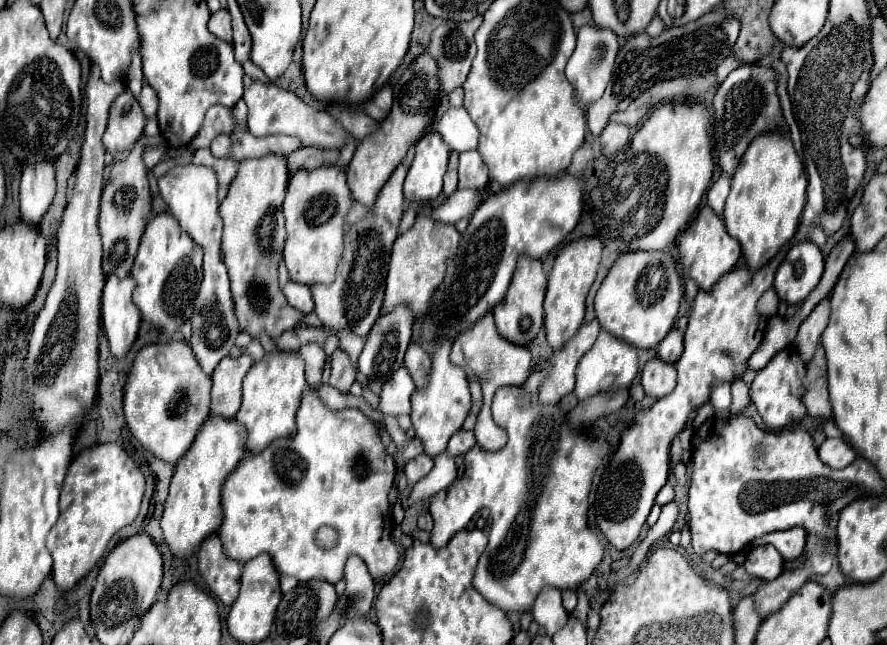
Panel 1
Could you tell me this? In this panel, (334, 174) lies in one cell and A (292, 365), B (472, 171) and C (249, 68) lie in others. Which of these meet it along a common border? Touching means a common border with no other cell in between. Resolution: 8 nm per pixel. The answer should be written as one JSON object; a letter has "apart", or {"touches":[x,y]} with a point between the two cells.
{"A":"apart","B":"apart","C":"apart"}

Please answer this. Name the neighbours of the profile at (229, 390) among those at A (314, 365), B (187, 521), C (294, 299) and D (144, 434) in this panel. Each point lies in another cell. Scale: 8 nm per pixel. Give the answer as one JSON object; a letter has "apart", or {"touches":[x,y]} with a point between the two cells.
{"A":"apart","B":{"touches":[223,417]},"C":"apart","D":{"touches":[210,396]}}

